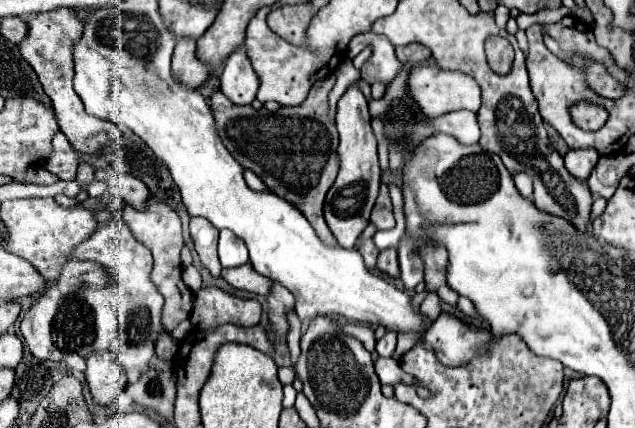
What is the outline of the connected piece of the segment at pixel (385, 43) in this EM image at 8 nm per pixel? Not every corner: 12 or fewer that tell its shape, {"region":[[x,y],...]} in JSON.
{"region":[[371,33],[373,55],[361,67],[367,83],[389,83],[401,71],[391,41]]}

